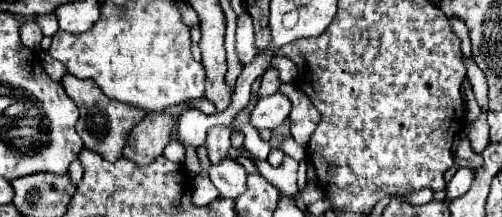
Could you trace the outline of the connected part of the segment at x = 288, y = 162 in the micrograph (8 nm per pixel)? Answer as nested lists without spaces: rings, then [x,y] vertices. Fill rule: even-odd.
[[[250,153],[249,158],[256,164],[260,174],[264,175],[282,195],[296,191],[296,161],[292,157],[286,155],[280,167],[272,167],[266,160],[261,160]]]

